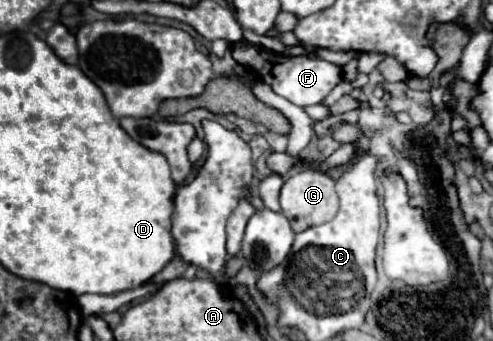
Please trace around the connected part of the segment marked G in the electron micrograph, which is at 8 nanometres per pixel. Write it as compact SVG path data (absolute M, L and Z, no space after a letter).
M305 170L301 174L291 174L285 186L281 188L281 212L287 216L295 232L303 232L311 226L329 222L333 214L337 214L335 182L317 170Z

